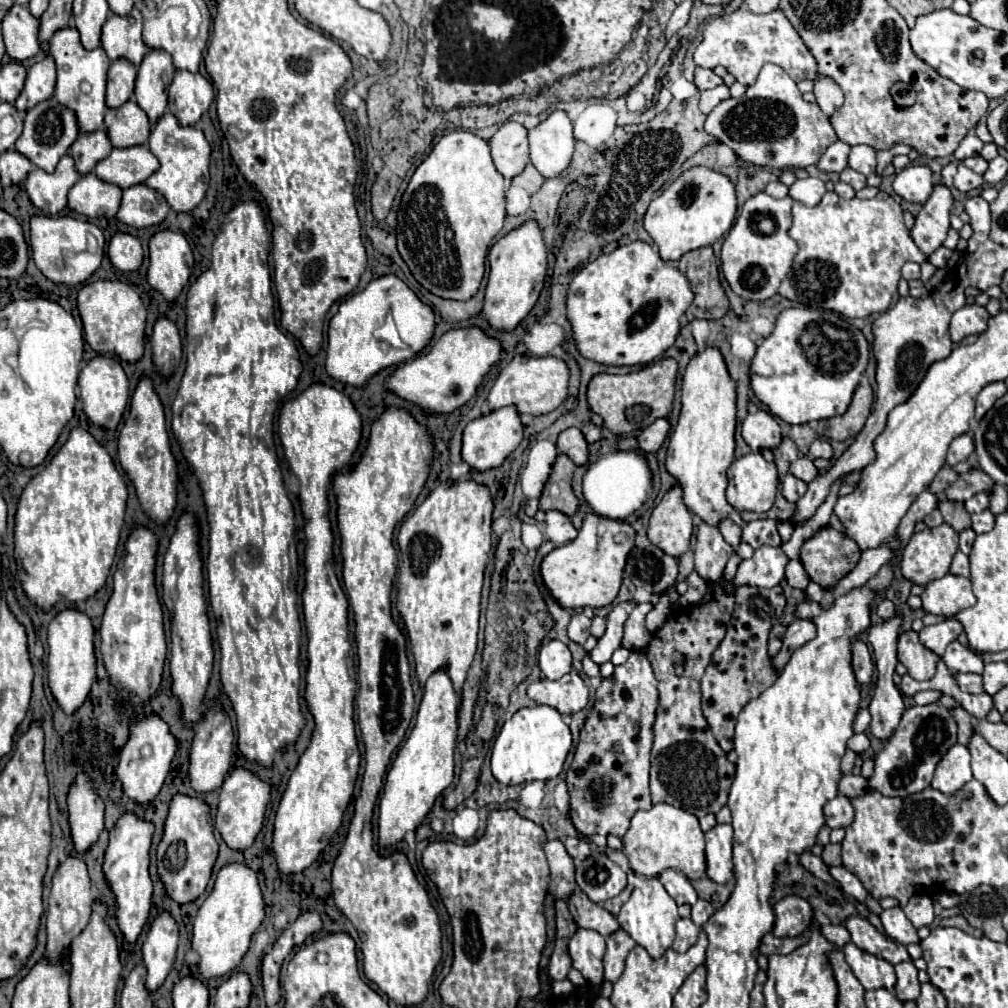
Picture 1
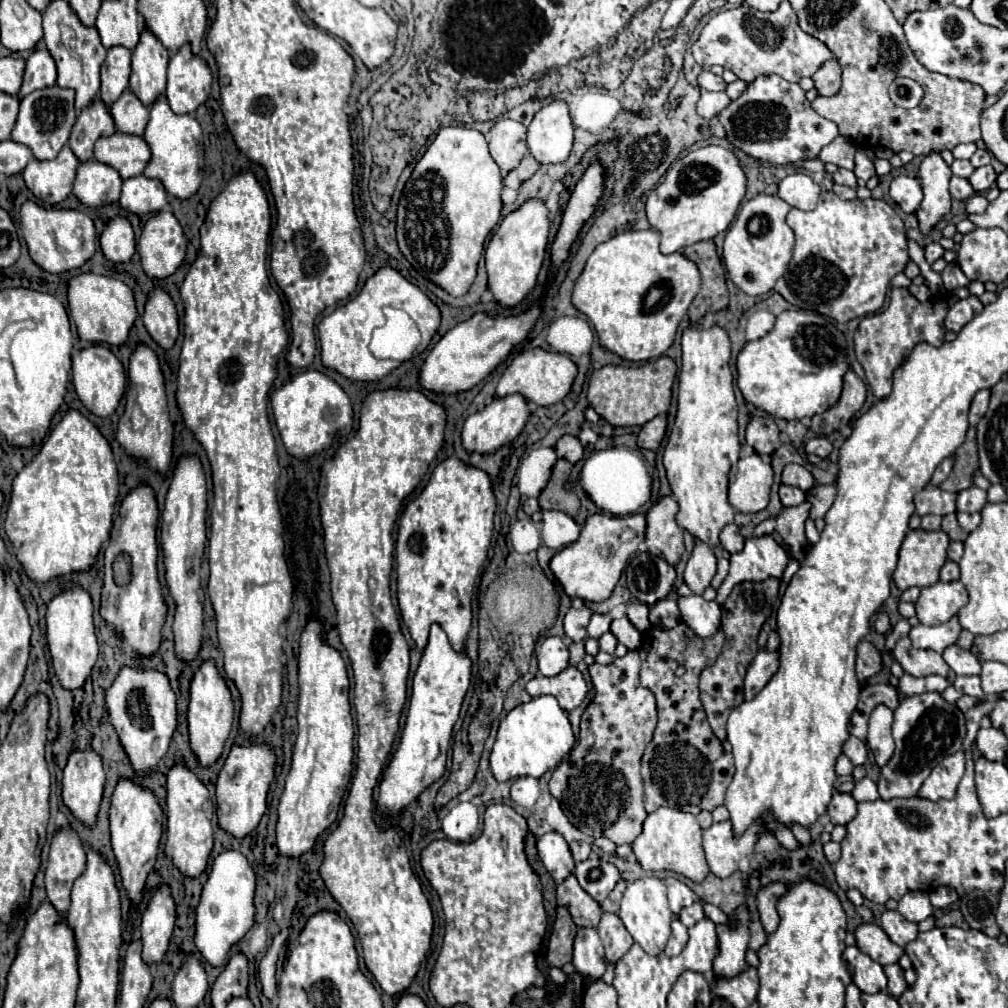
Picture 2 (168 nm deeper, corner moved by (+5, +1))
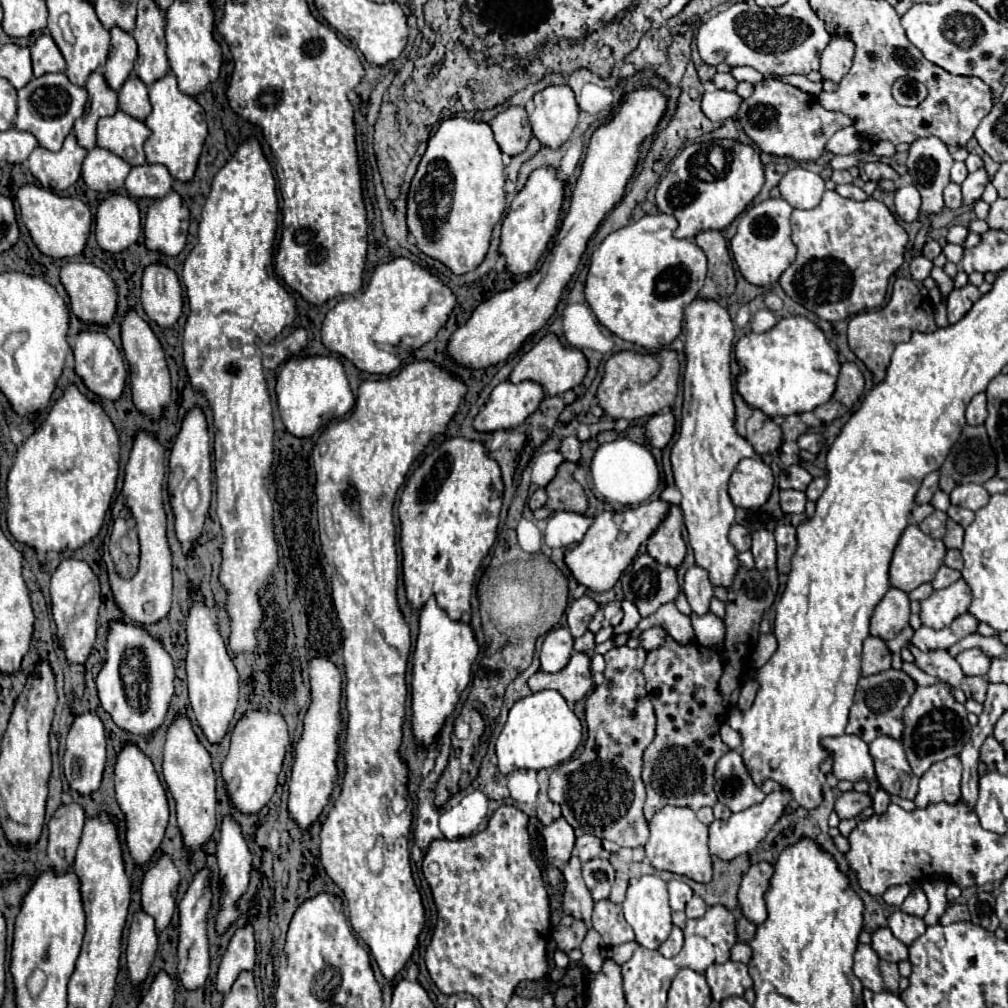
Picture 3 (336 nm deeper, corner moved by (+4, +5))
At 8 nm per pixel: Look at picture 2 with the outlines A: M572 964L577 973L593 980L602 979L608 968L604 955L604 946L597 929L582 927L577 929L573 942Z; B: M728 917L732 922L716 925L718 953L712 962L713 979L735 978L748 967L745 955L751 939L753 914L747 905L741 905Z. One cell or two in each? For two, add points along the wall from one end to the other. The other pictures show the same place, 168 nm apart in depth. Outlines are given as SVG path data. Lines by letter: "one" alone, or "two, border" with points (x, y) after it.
A: one
B: one

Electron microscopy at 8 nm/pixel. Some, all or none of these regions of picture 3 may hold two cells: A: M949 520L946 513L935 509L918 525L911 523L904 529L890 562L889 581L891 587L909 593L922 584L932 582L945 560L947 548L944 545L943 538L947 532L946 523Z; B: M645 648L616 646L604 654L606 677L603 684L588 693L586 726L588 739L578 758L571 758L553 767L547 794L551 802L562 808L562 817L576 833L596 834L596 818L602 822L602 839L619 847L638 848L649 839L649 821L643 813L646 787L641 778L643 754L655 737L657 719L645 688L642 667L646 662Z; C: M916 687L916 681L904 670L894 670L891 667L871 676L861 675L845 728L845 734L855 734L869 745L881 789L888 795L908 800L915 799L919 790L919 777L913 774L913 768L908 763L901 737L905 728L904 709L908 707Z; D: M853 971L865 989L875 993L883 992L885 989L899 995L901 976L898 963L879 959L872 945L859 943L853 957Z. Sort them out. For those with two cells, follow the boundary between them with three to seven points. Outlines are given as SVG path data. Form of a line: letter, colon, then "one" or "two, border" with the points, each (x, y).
A: two, border (917, 526), (927, 535), (942, 539)
B: one
C: two, border (900, 741), (888, 735), (879, 735), (868, 744)
D: two, border (879, 959), (878, 968), (885, 988)

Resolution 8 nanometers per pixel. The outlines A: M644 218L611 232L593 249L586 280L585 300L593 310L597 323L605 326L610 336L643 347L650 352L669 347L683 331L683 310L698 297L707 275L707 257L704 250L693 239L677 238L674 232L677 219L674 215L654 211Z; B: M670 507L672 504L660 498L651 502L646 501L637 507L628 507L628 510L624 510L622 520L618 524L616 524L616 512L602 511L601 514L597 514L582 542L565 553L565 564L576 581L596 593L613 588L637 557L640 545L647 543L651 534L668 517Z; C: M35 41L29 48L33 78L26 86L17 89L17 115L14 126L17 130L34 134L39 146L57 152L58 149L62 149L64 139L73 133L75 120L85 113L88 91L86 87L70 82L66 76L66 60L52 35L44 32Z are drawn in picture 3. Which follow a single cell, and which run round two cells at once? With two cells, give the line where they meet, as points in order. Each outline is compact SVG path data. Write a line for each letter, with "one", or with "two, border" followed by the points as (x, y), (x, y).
A: one
B: one
C: two, border (64, 72), (46, 72), (33, 77)

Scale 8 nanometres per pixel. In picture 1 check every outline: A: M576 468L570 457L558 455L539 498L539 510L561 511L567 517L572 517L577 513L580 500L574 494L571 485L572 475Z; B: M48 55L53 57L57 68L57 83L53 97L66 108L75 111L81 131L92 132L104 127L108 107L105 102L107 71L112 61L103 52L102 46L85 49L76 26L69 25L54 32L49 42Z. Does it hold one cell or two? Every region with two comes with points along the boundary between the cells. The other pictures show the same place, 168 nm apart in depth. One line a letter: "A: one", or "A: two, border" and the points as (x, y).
A: one
B: one

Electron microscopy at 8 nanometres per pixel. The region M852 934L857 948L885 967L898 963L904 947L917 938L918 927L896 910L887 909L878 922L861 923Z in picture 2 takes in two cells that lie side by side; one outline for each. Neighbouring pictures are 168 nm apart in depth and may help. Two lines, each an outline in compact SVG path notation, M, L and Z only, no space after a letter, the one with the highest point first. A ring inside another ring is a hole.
M887 909L878 920L879 925L890 940L897 946L904 948L918 935L917 923L910 922L896 910Z
M877 921L861 923L852 934L857 948L881 966L898 963L903 956L904 948L893 943Z

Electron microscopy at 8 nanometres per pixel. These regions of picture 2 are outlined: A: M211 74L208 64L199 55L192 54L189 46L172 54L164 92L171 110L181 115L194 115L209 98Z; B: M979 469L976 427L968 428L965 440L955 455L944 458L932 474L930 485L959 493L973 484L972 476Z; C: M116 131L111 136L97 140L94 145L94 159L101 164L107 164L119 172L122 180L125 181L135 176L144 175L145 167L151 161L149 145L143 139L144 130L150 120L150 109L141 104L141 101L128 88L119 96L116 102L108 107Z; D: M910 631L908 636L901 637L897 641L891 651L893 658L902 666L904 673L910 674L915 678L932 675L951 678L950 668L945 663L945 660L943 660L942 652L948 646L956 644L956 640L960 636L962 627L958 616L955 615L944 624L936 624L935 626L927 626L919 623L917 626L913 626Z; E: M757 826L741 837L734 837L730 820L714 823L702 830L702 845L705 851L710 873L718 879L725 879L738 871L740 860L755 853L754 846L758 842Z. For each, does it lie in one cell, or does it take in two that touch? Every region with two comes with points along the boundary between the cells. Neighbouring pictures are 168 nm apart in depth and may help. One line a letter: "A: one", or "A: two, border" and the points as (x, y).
A: one
B: two, border (955, 455), (955, 461), (949, 474), (938, 486)
C: two, border (115, 131), (129, 134), (142, 136)
D: two, border (908, 635), (914, 647), (933, 649), (941, 654)
E: one

